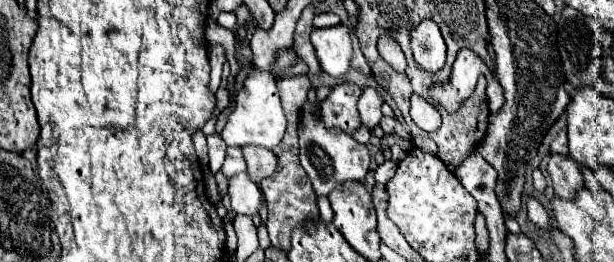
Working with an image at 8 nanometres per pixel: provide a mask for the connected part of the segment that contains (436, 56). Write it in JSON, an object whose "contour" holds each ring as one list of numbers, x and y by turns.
{"contour":[[423,19,421,23,411,27,409,35,411,35,411,51,417,67,427,73,441,71,445,65,447,47,437,23,431,19]]}

